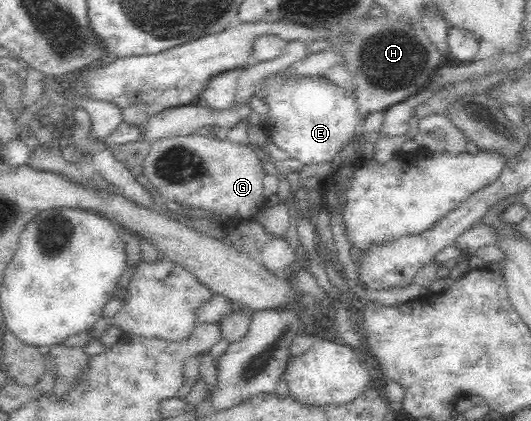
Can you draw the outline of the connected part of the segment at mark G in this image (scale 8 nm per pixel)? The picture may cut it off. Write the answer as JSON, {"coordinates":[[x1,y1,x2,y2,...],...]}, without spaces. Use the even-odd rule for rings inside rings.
{"coordinates":[[216,134,174,135,150,140,150,148,144,159,142,174,149,184,161,193,165,201,178,202,192,208,239,215,251,215,262,209,263,199,263,153,249,144,237,144]]}

